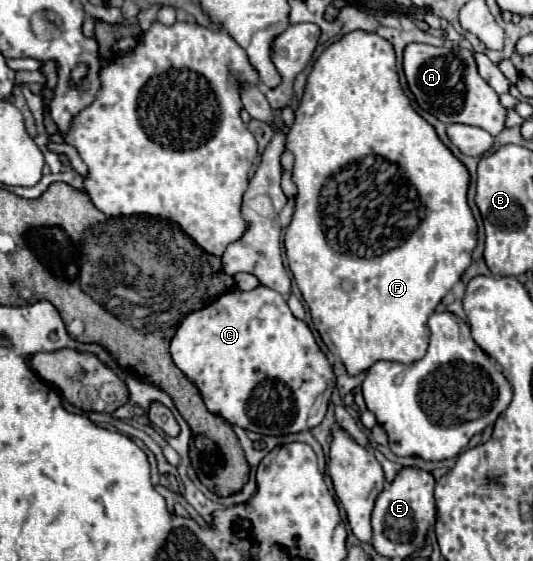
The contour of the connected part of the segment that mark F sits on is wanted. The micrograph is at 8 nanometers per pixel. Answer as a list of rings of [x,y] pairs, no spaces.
[[[354,31],[342,37],[340,41],[332,43],[314,63],[304,97],[300,107],[296,109],[296,121],[286,135],[286,149],[294,153],[294,167],[292,167],[292,181],[298,187],[296,195],[296,211],[292,215],[290,225],[286,227],[284,245],[288,253],[290,271],[302,291],[304,301],[310,307],[312,323],[320,333],[322,341],[332,353],[338,353],[340,361],[344,363],[348,375],[358,375],[376,361],[398,361],[398,363],[414,363],[426,355],[428,349],[428,317],[434,313],[436,305],[442,297],[452,289],[454,283],[460,281],[462,273],[470,267],[470,253],[476,247],[476,221],[466,201],[468,191],[468,169],[444,147],[438,139],[432,125],[428,125],[412,107],[410,101],[404,97],[398,73],[396,73],[396,57],[392,45],[366,31]]]

